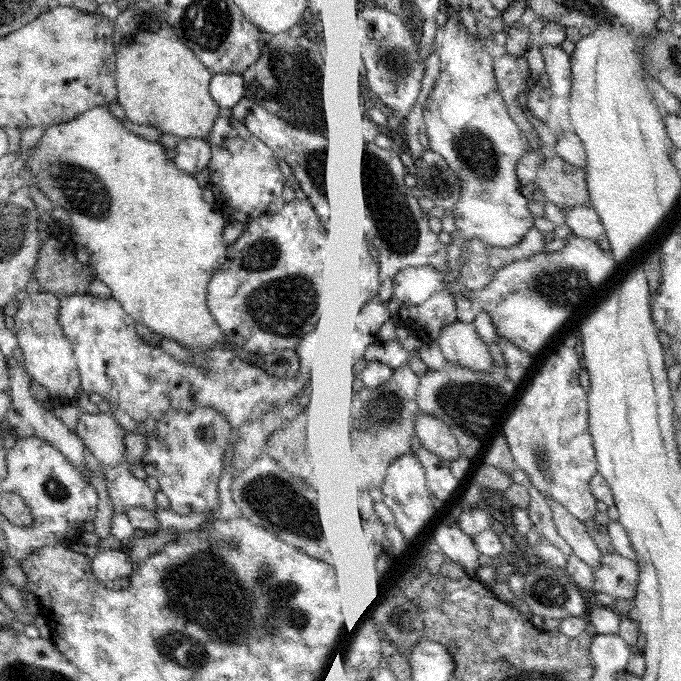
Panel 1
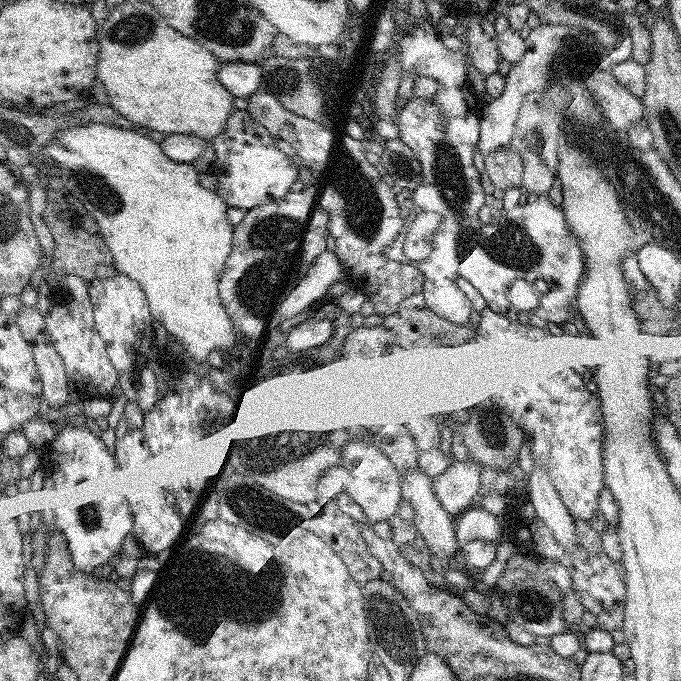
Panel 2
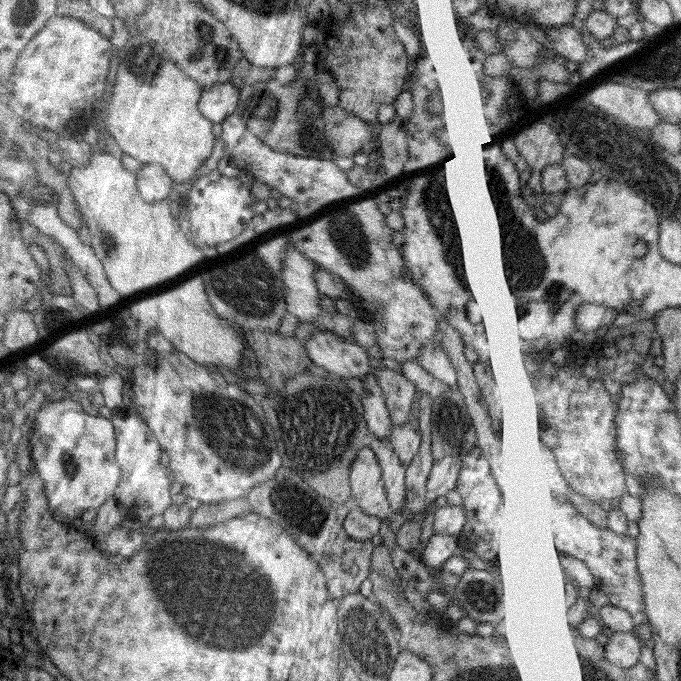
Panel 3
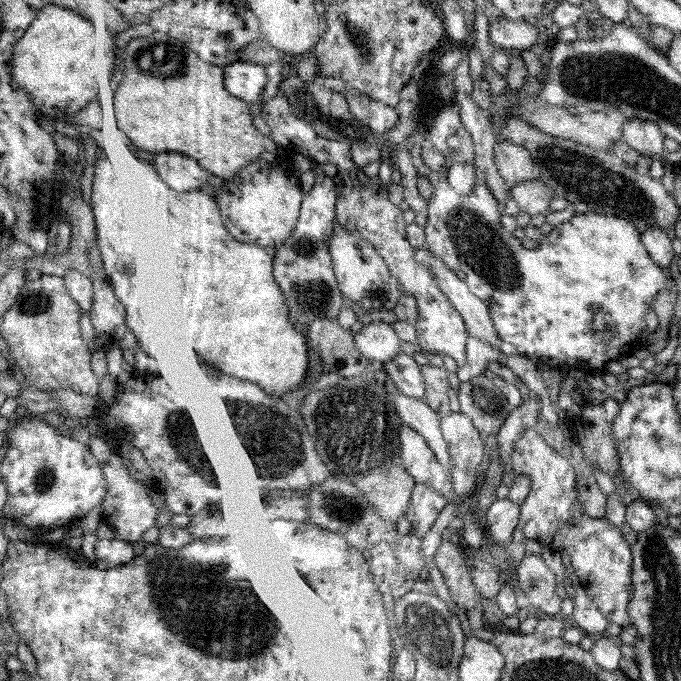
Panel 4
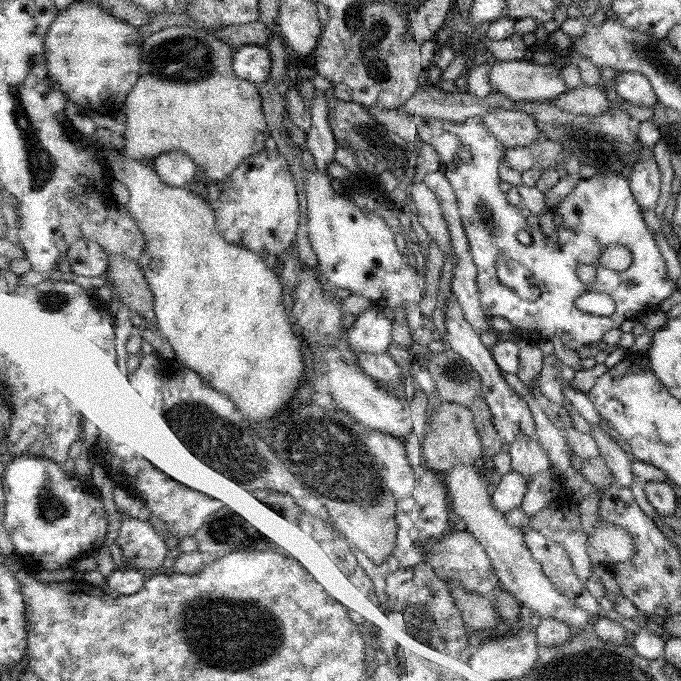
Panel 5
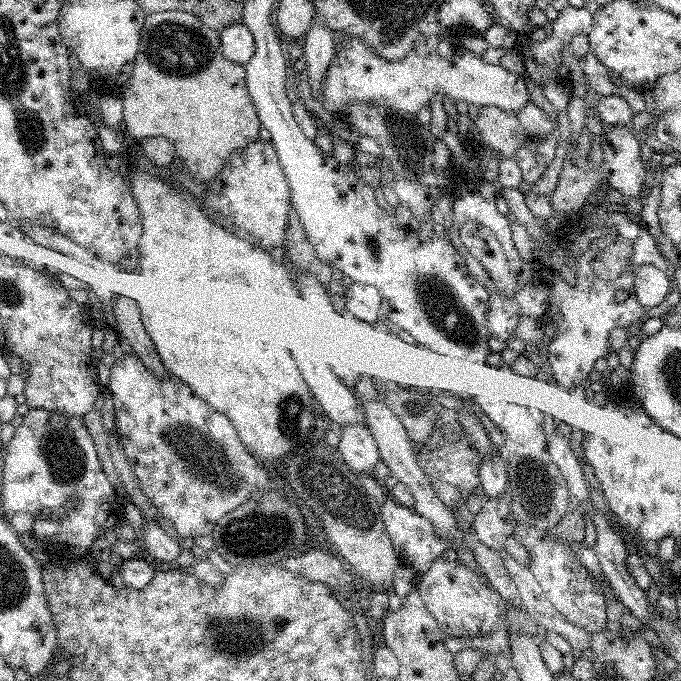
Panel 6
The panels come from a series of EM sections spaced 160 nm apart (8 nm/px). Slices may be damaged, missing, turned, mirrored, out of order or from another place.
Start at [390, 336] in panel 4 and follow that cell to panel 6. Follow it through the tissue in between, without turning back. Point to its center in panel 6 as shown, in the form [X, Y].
[361, 300]

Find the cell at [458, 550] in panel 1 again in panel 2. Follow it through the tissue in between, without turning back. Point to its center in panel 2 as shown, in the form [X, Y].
[434, 526]

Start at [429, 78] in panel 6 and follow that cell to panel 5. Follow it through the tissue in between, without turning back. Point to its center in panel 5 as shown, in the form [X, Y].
[521, 81]

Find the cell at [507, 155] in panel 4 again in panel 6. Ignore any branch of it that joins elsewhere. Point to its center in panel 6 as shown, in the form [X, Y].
[499, 130]

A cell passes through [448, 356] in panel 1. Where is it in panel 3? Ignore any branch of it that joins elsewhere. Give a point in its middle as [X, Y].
[432, 359]

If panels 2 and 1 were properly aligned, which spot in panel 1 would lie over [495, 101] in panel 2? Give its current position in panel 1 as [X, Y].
[535, 106]

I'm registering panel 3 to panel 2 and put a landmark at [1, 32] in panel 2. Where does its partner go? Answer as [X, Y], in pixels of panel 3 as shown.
[15, 51]

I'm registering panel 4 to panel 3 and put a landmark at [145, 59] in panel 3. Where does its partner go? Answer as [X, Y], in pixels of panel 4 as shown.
[148, 46]

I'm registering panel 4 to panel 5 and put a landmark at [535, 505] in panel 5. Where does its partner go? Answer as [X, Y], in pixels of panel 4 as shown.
[533, 524]

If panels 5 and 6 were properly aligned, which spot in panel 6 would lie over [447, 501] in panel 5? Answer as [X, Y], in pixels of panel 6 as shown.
[424, 529]

